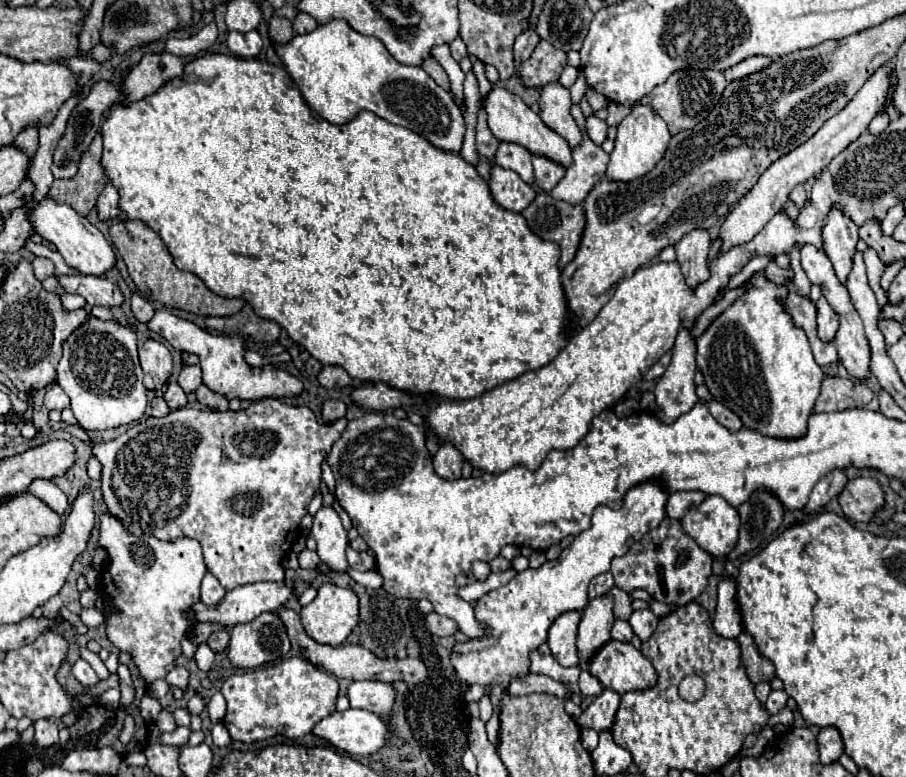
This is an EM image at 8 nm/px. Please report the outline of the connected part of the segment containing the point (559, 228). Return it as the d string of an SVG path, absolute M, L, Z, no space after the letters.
M539 191L537 197L533 199L533 203L521 215L527 219L527 225L531 227L531 231L535 235L539 235L545 241L557 241L559 243L559 247L561 247L559 267L565 267L565 265L569 265L573 261L573 257L575 257L577 249L579 249L583 231L585 231L585 211L583 211L581 205L569 205L565 201L553 199L545 191Z

